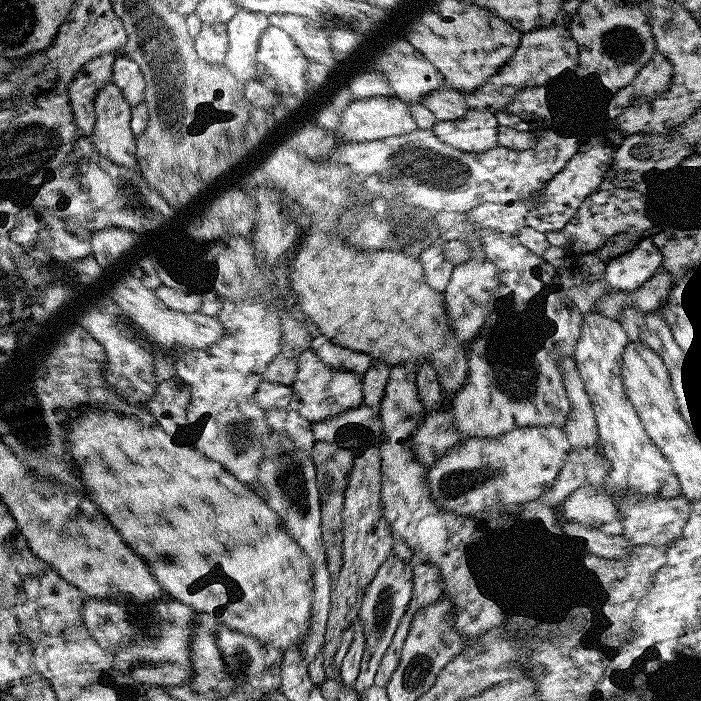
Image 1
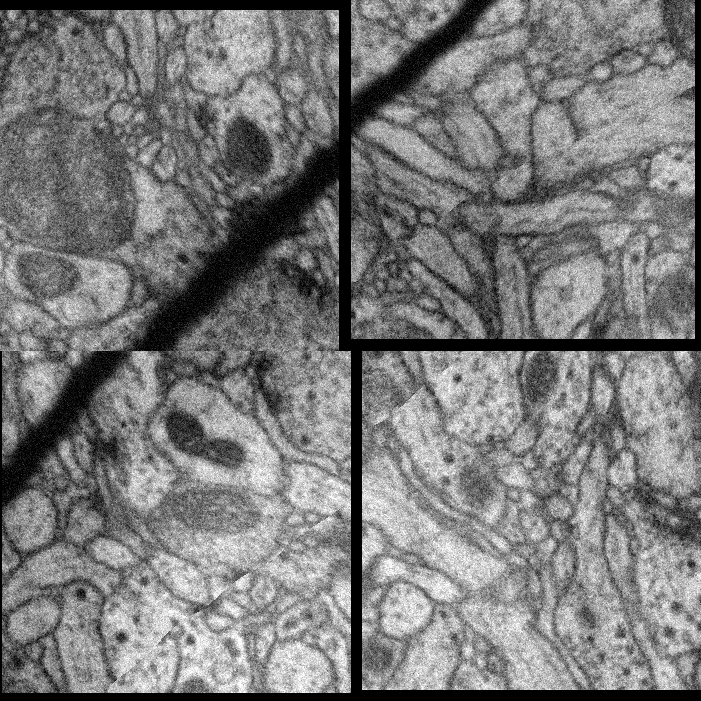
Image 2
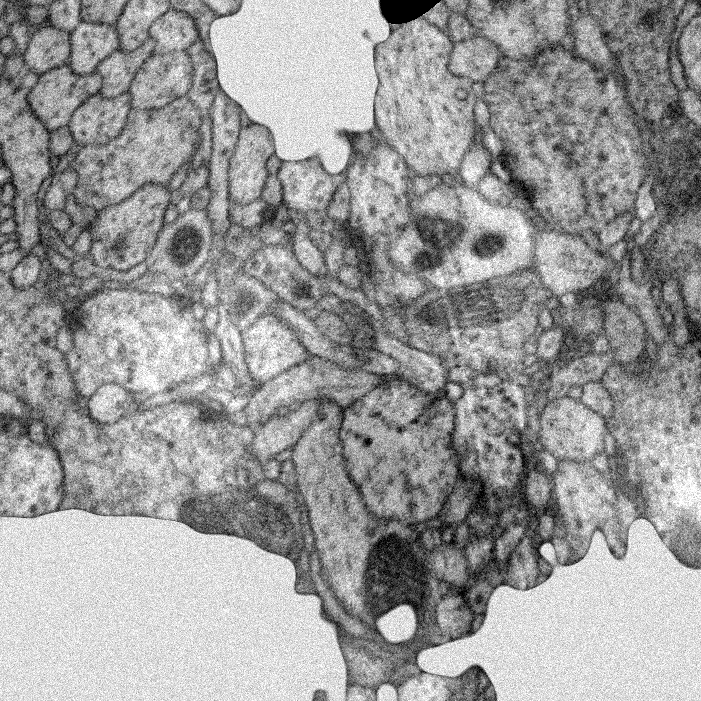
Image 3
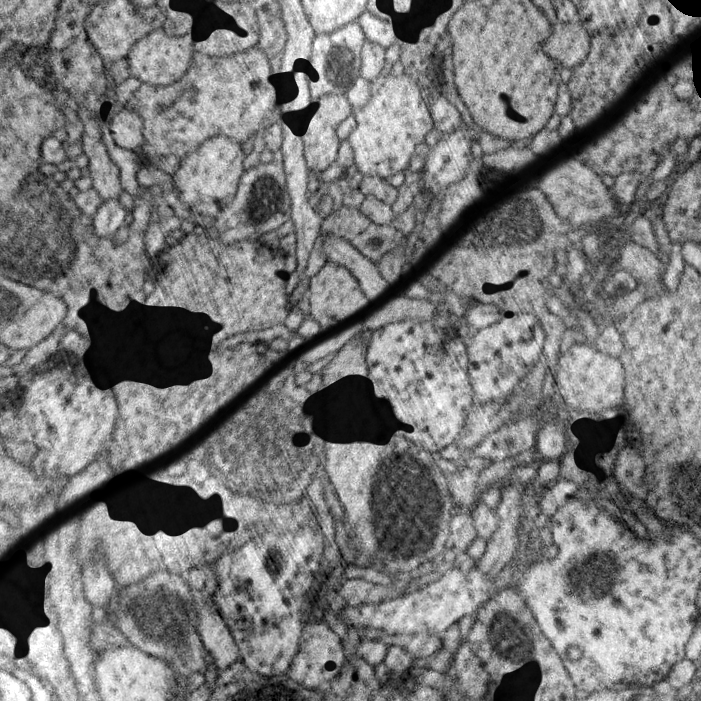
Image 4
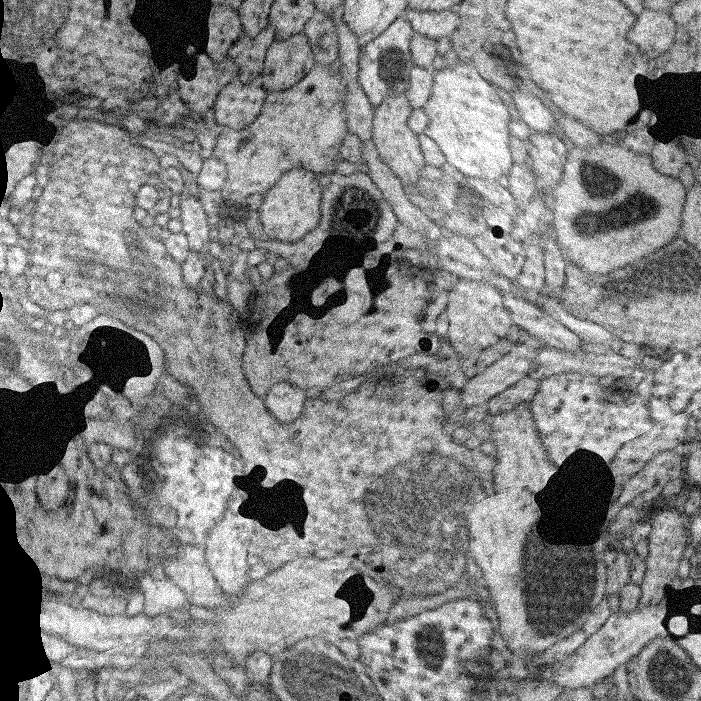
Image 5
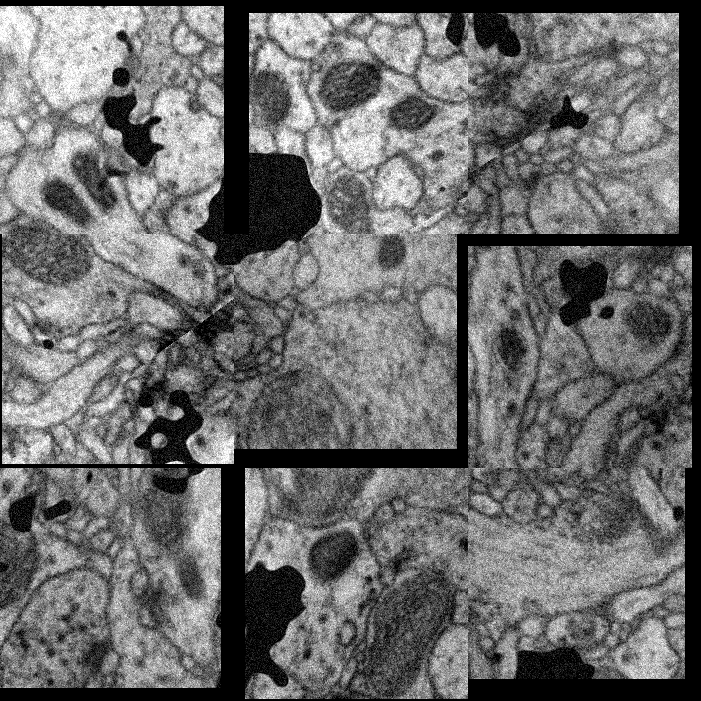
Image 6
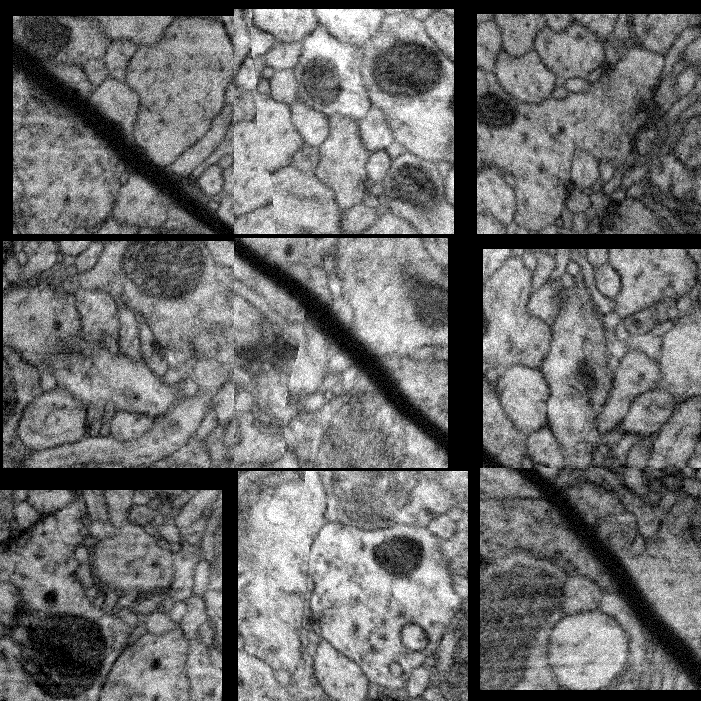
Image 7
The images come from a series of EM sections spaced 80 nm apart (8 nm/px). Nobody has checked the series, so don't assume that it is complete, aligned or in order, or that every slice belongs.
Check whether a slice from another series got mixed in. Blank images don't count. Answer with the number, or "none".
1

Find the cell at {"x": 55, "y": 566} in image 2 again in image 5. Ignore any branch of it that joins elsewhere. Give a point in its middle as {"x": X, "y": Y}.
{"x": 549, "y": 361}

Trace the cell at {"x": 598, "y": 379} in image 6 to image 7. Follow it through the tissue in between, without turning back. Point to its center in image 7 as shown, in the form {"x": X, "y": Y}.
{"x": 652, "y": 409}

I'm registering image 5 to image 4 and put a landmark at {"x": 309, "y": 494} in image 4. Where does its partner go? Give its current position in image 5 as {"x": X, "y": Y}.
{"x": 460, "y": 578}

